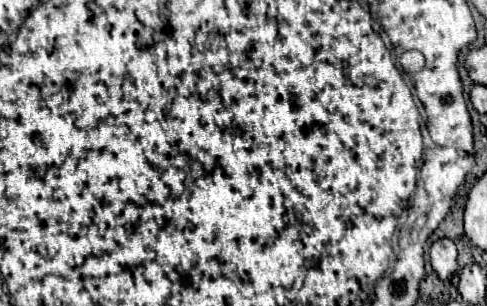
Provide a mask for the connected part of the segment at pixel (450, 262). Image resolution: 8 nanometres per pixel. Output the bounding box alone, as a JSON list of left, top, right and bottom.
[430,238,456,280]

